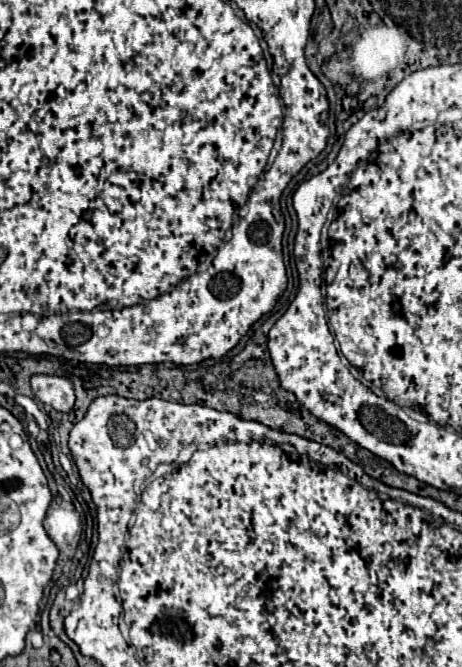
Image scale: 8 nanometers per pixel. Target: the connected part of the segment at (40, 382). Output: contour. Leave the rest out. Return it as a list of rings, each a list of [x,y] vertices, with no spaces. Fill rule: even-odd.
[[[34,374],[30,378],[30,384],[32,384],[32,392],[34,396],[58,410],[58,412],[70,412],[74,408],[74,386],[68,378],[64,376],[48,376],[48,374]]]

